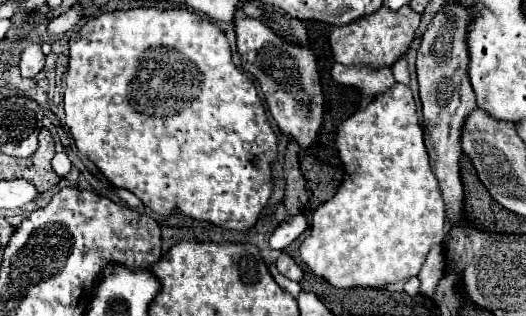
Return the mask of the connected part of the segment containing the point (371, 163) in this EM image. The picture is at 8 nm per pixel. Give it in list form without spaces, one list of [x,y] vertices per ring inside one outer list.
[[[395,84],[389,92],[385,92],[383,96],[377,96],[371,104],[367,104],[365,110],[357,110],[351,118],[347,118],[341,126],[339,126],[339,132],[337,132],[337,150],[339,150],[339,158],[343,160],[345,164],[345,178],[343,178],[343,184],[339,186],[337,194],[327,200],[325,204],[321,204],[317,210],[313,212],[311,221],[311,236],[307,236],[303,242],[301,242],[301,248],[299,248],[299,254],[301,254],[301,260],[309,266],[309,270],[321,278],[325,278],[331,286],[335,288],[355,288],[355,286],[365,286],[365,288],[383,288],[385,284],[391,284],[391,282],[399,282],[399,280],[409,280],[413,276],[419,274],[423,262],[425,262],[425,256],[429,252],[429,248],[433,244],[439,244],[445,240],[445,232],[443,232],[443,222],[445,222],[445,206],[443,206],[443,198],[439,194],[439,186],[437,186],[437,178],[431,170],[431,164],[429,164],[429,154],[427,154],[427,148],[423,144],[423,130],[419,126],[419,118],[417,118],[417,110],[415,110],[415,100],[411,96],[411,90],[409,86],[403,86],[403,84]]]

